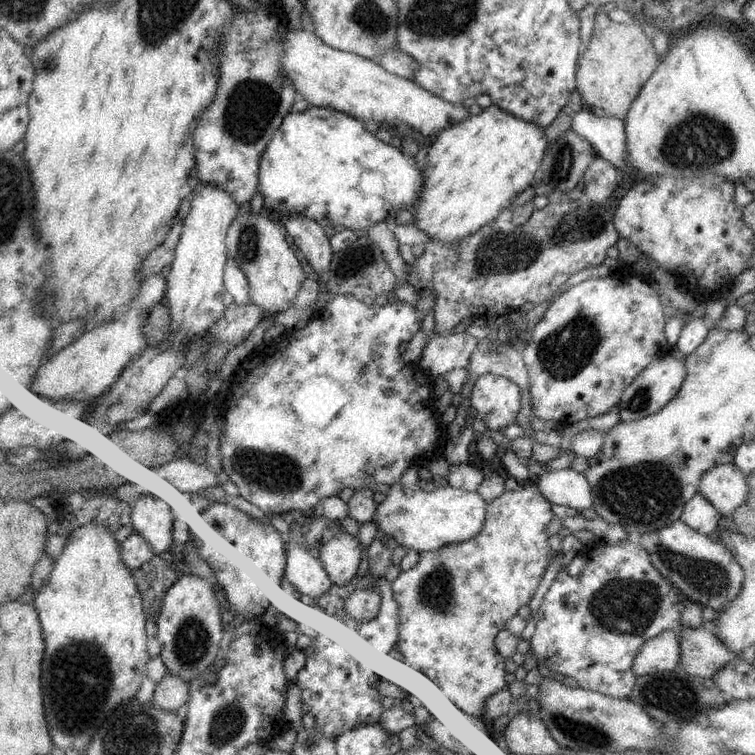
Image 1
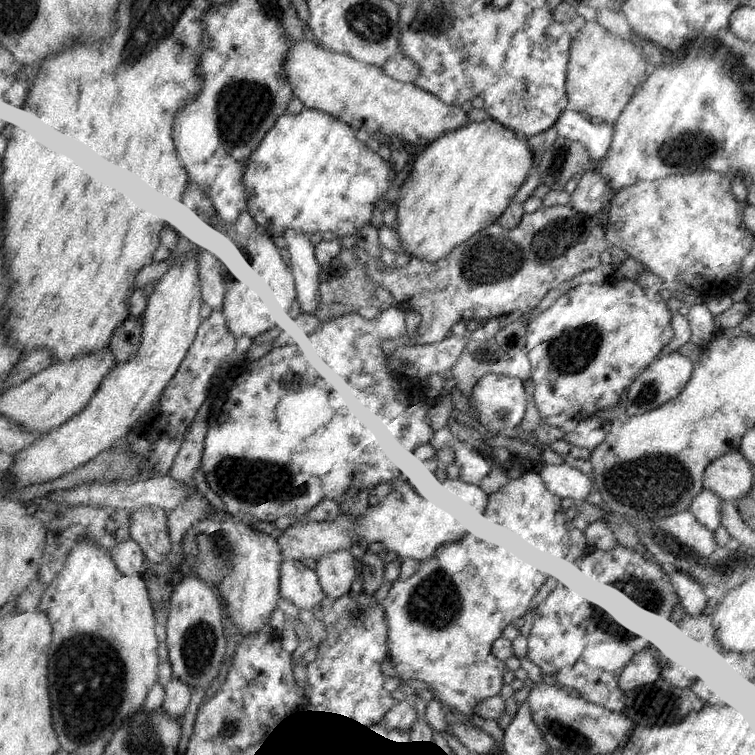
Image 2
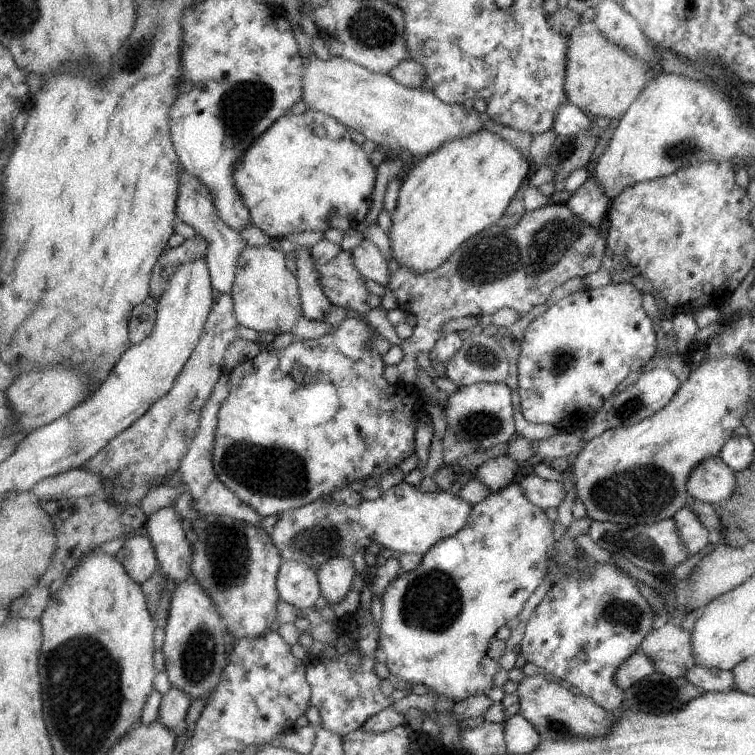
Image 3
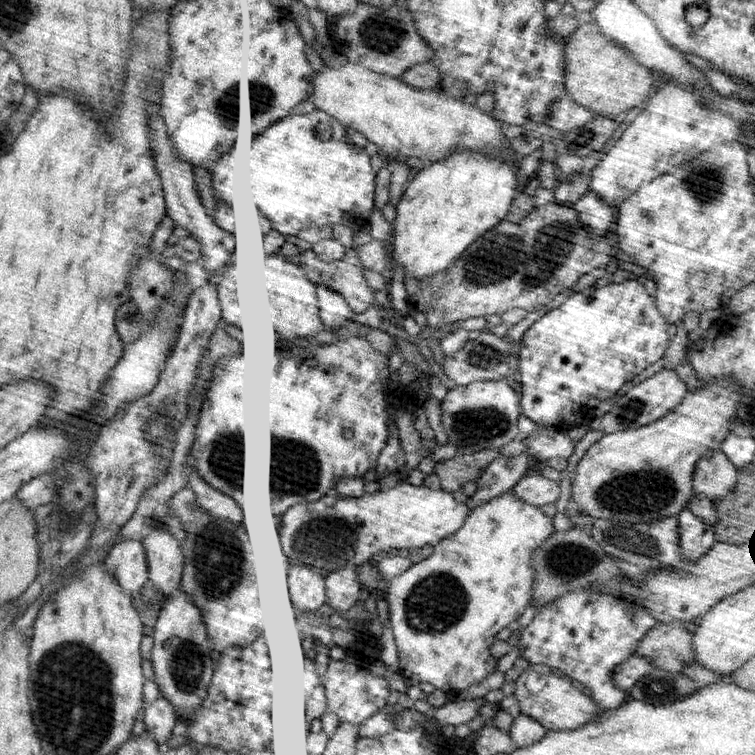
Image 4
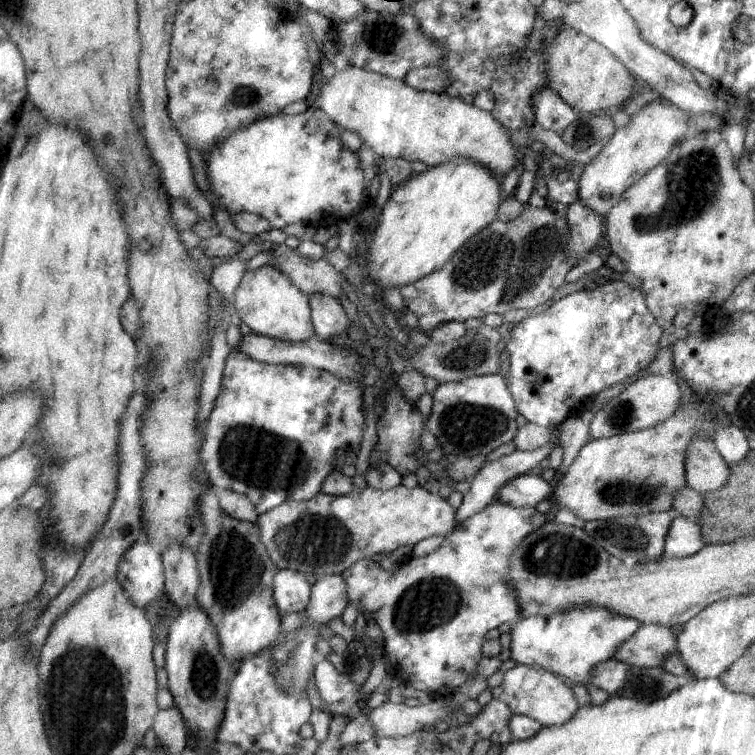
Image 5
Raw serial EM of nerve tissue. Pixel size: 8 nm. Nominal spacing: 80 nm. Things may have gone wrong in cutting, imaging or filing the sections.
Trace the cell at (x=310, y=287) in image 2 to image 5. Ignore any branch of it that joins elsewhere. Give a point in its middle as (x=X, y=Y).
(x=330, y=320)

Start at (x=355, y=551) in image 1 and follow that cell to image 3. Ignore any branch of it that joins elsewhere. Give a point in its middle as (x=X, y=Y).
(x=338, y=578)

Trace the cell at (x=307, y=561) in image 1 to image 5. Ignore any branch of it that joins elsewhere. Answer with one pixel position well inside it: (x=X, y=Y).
(x=293, y=590)

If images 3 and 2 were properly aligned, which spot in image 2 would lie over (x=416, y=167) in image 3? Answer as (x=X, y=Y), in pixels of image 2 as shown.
(x=414, y=165)

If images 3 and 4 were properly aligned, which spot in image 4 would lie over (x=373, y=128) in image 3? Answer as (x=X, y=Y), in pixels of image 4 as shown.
(x=375, y=128)

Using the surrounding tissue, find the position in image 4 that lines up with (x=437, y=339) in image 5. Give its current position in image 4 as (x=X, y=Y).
(x=445, y=338)

